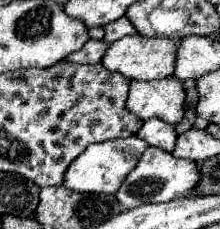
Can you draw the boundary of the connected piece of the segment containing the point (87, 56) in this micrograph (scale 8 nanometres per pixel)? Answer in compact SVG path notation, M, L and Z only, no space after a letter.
M86 41L84 47L76 53L70 53L64 61L70 61L70 63L82 63L82 65L90 65L90 63L100 63L100 57L104 55L104 49L108 49L108 43L104 41Z

